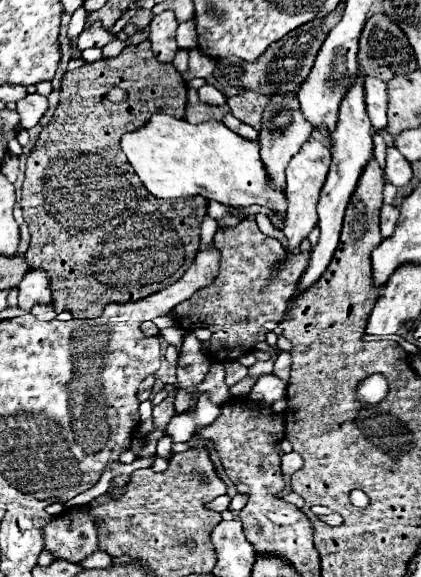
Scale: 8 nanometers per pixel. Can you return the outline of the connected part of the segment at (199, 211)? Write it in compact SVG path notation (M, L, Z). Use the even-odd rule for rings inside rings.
M146 39L144 43L140 45L128 45L124 47L124 51L114 57L114 59L100 59L96 63L84 63L82 67L74 69L74 71L68 71L60 83L60 103L54 111L54 117L52 121L40 131L38 135L38 141L34 145L34 149L30 151L28 155L28 163L26 163L26 179L24 179L24 185L22 185L22 199L20 199L20 205L24 209L24 219L28 223L28 229L30 229L30 247L24 255L26 263L30 265L30 269L44 269L44 273L50 277L50 285L52 285L52 297L54 297L54 309L56 313L62 313L62 311L70 311L72 317L76 319L96 319L102 309L108 305L108 303L130 303L130 301L138 301L138 299L144 299L164 287L168 287L170 283L178 281L180 275L192 265L194 261L194 255L196 251L200 249L200 225L202 225L202 217L206 215L206 207L208 207L208 201L204 201L204 197L184 197L180 201L160 201L160 199L154 199L142 185L142 181L136 177L134 169L128 165L128 159L124 157L122 149L120 149L120 137L128 131L134 131L138 129L140 125L144 125L148 121L148 117L152 113L168 113L168 115L174 115L174 117L184 117L184 109L186 109L186 81L182 79L182 75L174 69L172 63L160 63L152 49L150 49L150 41ZM114 85L120 85L122 89L128 91L128 101L124 103L110 103L106 93L114 87Z

